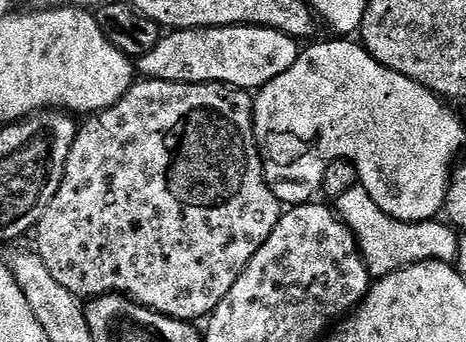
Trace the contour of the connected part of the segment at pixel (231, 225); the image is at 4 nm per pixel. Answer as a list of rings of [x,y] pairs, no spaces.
[[[143,78],[135,82],[114,105],[89,116],[79,126],[74,143],[66,152],[62,184],[36,228],[36,250],[44,265],[48,265],[48,273],[52,273],[60,285],[79,297],[121,293],[136,303],[153,308],[162,305],[158,303],[167,299],[165,310],[176,319],[198,321],[201,315],[209,316],[220,305],[220,301],[224,301],[228,289],[236,285],[240,273],[244,273],[252,257],[256,257],[260,245],[268,241],[272,229],[276,229],[284,214],[284,206],[274,196],[275,188],[266,177],[264,156],[254,129],[255,114],[251,96],[239,88],[227,87],[225,83],[177,83]]]

